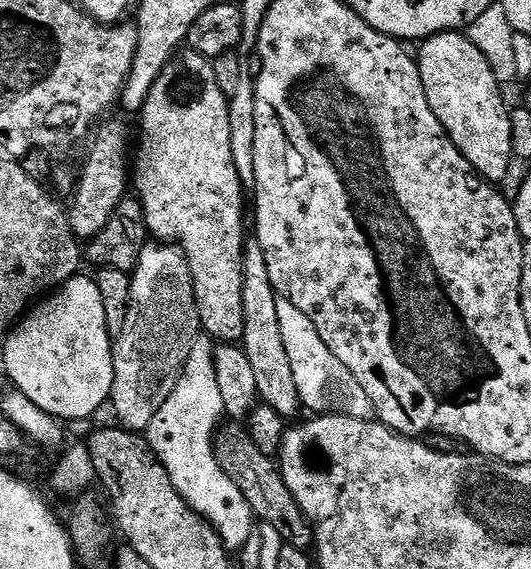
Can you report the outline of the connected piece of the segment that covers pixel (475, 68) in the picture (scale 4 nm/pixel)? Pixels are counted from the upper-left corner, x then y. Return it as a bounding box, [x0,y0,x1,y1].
[417,31,513,182]

